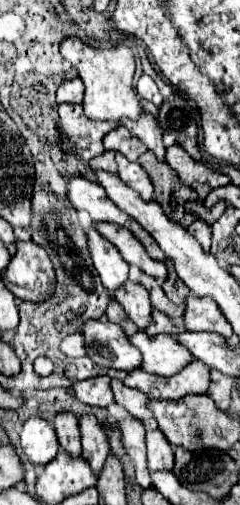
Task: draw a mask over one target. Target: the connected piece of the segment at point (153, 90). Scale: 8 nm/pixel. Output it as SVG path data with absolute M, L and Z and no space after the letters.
M146 74L140 76L140 80L138 80L138 84L136 84L136 92L138 92L140 98L150 100L150 102L156 104L156 106L162 104L162 94L158 92L156 82L154 82L150 76L146 76Z

